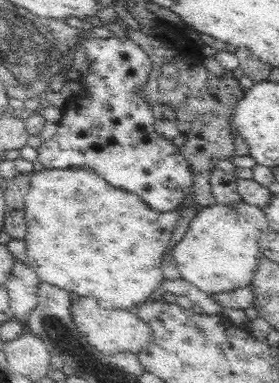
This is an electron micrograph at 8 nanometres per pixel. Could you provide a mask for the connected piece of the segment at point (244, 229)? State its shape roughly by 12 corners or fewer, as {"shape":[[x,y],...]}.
{"shape":[[233,207],[199,209],[171,260],[207,295],[249,286],[262,257]]}

